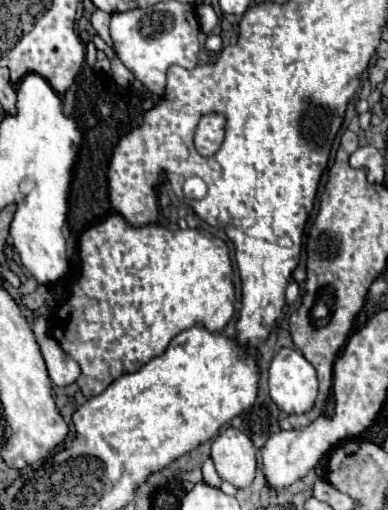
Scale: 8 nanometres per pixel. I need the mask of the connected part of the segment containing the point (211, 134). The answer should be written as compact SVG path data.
M207 114L201 118L195 132L195 146L199 154L211 156L219 150L225 134L225 118L221 114Z

